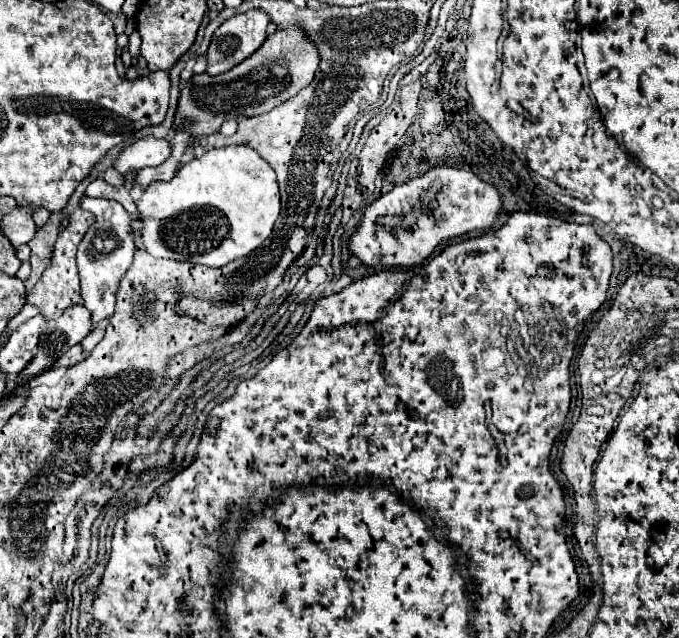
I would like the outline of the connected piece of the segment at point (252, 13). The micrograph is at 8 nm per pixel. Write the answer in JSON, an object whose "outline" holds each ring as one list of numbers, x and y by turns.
{"outline":[[247,10,225,20,211,38,207,74,217,76,251,56,267,38,269,16,261,10]]}

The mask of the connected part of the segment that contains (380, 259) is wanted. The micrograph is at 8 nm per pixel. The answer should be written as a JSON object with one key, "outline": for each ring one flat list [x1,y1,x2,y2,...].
{"outline":[[433,168,371,202,359,228,349,236,349,252,367,268,411,268,421,264,441,242,467,232,489,230,501,212,497,190,468,170]]}

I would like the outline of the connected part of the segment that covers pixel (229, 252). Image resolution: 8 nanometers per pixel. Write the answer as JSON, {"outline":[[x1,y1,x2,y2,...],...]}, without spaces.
{"outline":[[227,146,209,150,201,158,183,164,169,182,149,184,135,202,141,222,141,244,157,258,185,260,223,268,225,264,253,252,271,234,279,216,279,186,275,170,251,146]]}

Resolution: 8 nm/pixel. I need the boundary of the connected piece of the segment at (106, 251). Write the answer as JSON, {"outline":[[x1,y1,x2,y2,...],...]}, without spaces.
{"outline":[[83,196,79,206,83,210,93,212,97,218,97,222,89,228,89,232,81,240,79,252,77,252,83,306,91,312,91,322,93,322,93,330,95,330,101,320,113,316,117,284,119,284,121,276,127,272,129,264,133,262,135,246,133,246,133,234,131,234,131,216,125,212,125,208,119,202]]}

